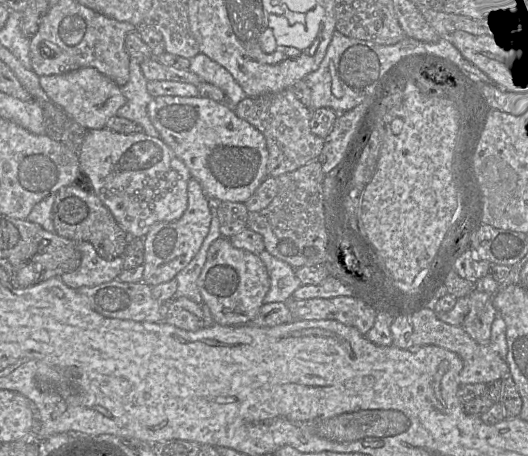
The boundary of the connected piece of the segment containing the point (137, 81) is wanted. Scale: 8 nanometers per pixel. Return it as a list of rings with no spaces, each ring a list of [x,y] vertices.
[[[130,58],[129,81],[120,86],[126,102],[118,109],[116,116],[124,117],[139,124],[142,132],[158,138],[159,133],[151,123],[147,113],[147,105],[153,97],[147,90],[148,80],[141,71],[140,63],[136,59]]]

